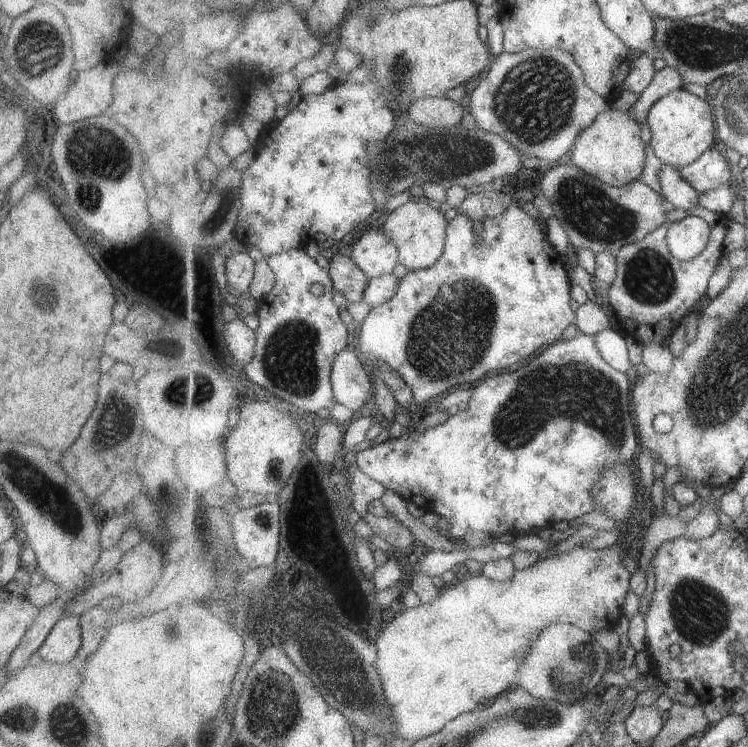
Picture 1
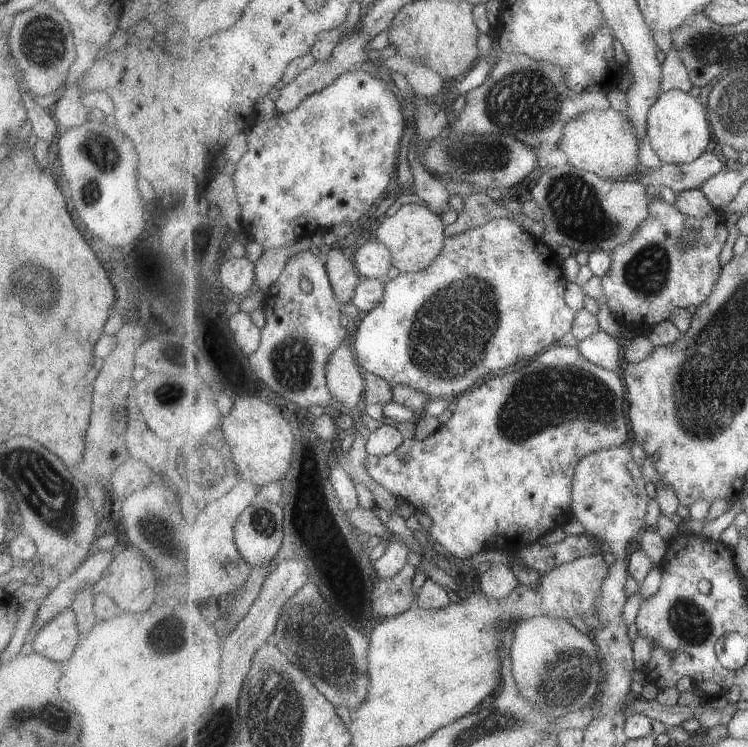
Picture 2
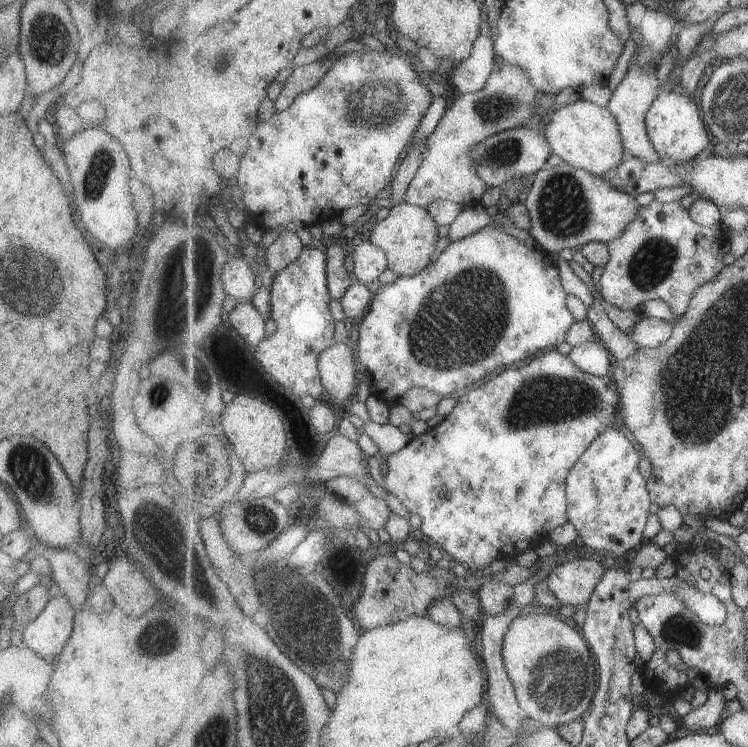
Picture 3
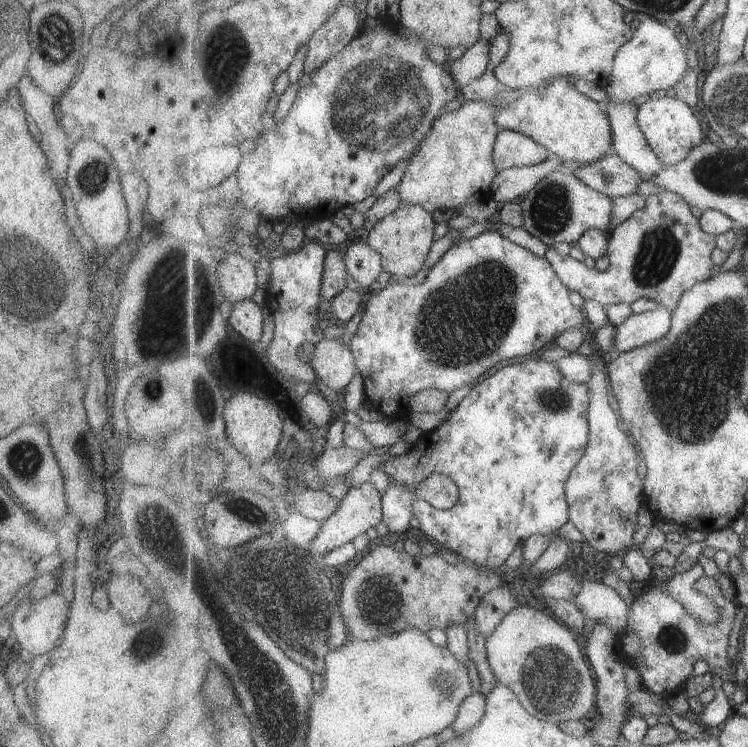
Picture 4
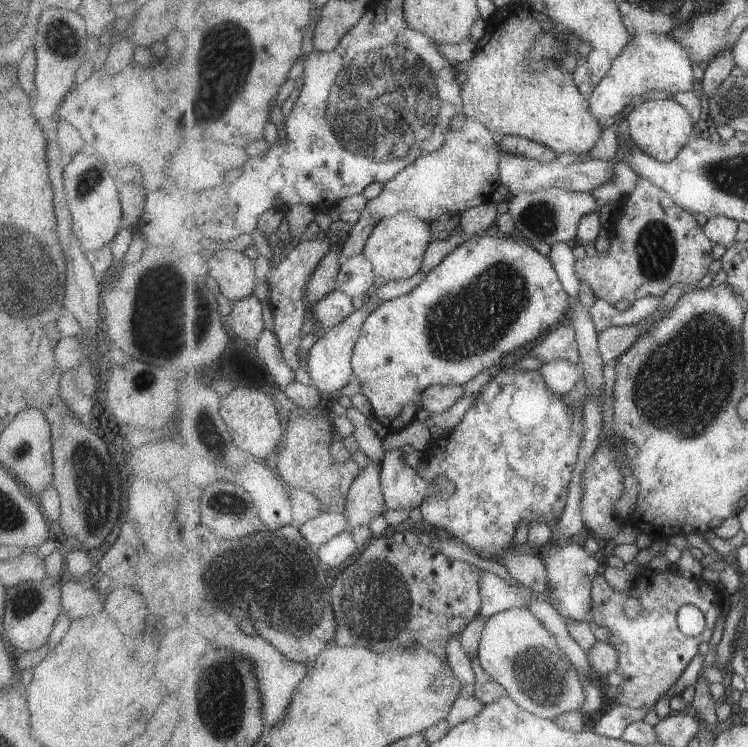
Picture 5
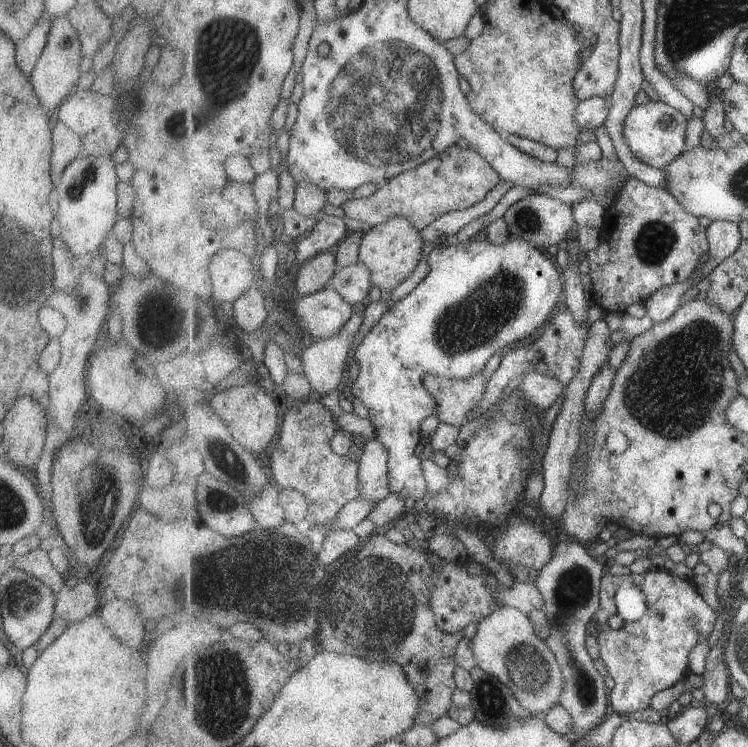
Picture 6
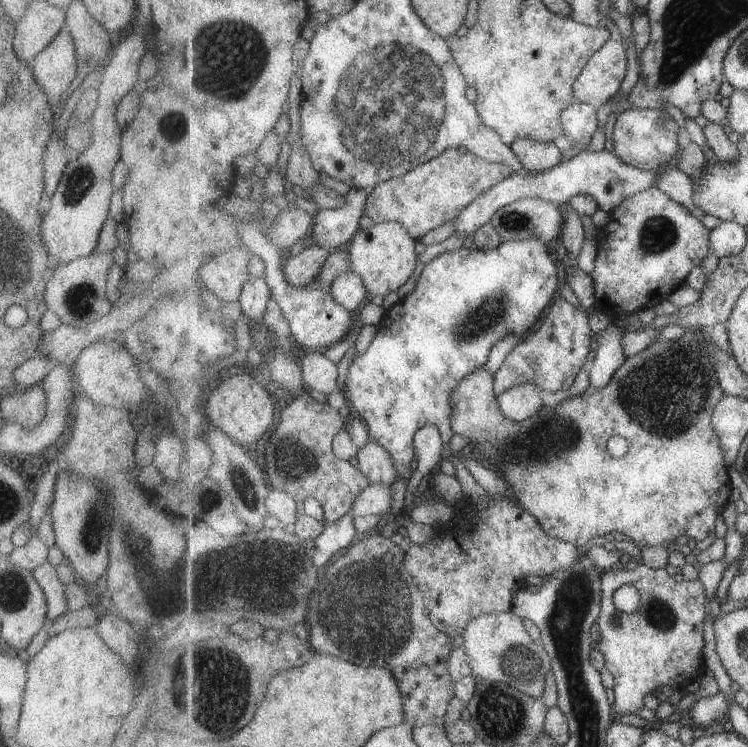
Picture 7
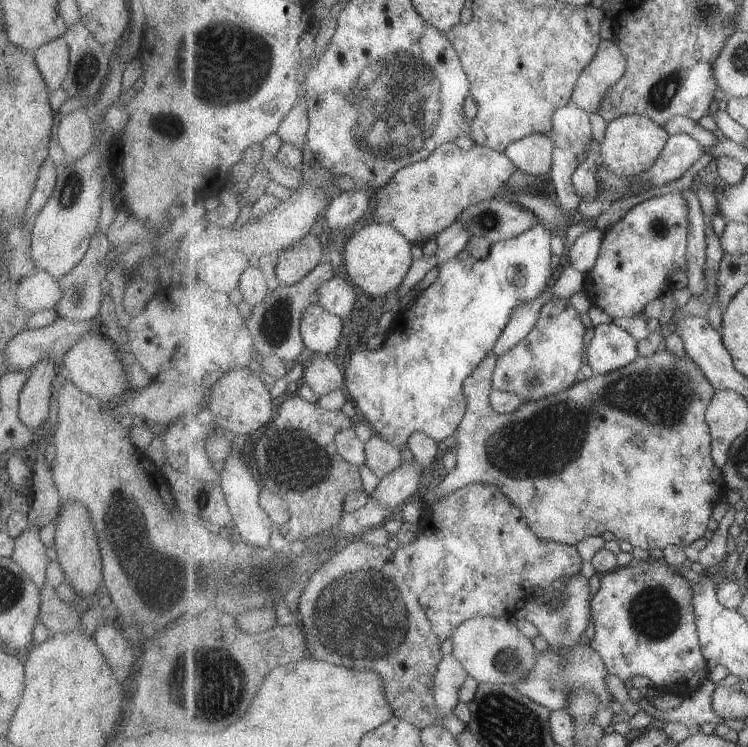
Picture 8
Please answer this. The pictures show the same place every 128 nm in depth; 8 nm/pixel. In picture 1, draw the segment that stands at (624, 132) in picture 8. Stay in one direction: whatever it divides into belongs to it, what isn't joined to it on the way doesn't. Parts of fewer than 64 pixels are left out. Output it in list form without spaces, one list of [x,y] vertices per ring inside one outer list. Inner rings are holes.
[[[684,88],[675,89],[655,102],[655,106],[648,113],[648,124],[651,128],[650,146],[662,164],[677,168],[693,164],[711,149],[715,142],[716,116],[708,98],[699,98]]]

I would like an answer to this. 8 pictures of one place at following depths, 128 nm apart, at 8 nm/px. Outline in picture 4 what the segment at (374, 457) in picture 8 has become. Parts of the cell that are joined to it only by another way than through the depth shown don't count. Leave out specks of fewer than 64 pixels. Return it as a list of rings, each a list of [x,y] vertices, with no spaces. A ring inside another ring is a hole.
[[[365,482],[361,488],[359,486],[350,488],[345,498],[341,501],[339,510],[323,521],[323,526],[321,526],[317,538],[309,544],[307,550],[313,550],[313,552],[319,552],[319,554],[327,556],[327,552],[331,552],[335,548],[341,548],[348,542],[354,542],[359,535],[365,534],[369,528],[375,528],[377,524],[383,521],[383,518],[383,497],[371,482]]]

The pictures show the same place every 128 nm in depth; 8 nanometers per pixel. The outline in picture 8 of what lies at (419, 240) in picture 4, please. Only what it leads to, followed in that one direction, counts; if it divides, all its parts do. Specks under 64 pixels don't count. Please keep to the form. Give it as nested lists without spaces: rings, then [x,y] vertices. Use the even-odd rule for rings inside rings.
[[[370,221],[362,229],[359,228],[348,239],[343,246],[343,265],[347,269],[349,280],[358,288],[359,291],[365,292],[373,297],[385,296],[395,288],[399,288],[411,268],[413,256],[411,256],[411,246],[413,244],[407,241],[407,238],[390,225],[378,224]]]

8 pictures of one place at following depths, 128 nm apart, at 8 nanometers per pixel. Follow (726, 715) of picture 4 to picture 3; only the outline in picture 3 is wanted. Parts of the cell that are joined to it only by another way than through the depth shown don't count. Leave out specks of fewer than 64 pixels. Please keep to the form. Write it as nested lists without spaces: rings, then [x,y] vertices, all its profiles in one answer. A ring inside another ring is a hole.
[[[710,686],[706,702],[697,709],[693,709],[689,715],[682,718],[683,725],[690,730],[711,730],[715,724],[719,724],[725,714],[727,698],[720,686]]]

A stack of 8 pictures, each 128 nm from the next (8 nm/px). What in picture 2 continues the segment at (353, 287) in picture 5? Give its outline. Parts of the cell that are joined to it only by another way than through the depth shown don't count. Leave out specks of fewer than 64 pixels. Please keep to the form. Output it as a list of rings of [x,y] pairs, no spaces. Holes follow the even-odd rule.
[[[378,239],[368,240],[358,248],[355,263],[363,278],[382,279],[393,267],[393,252]]]

